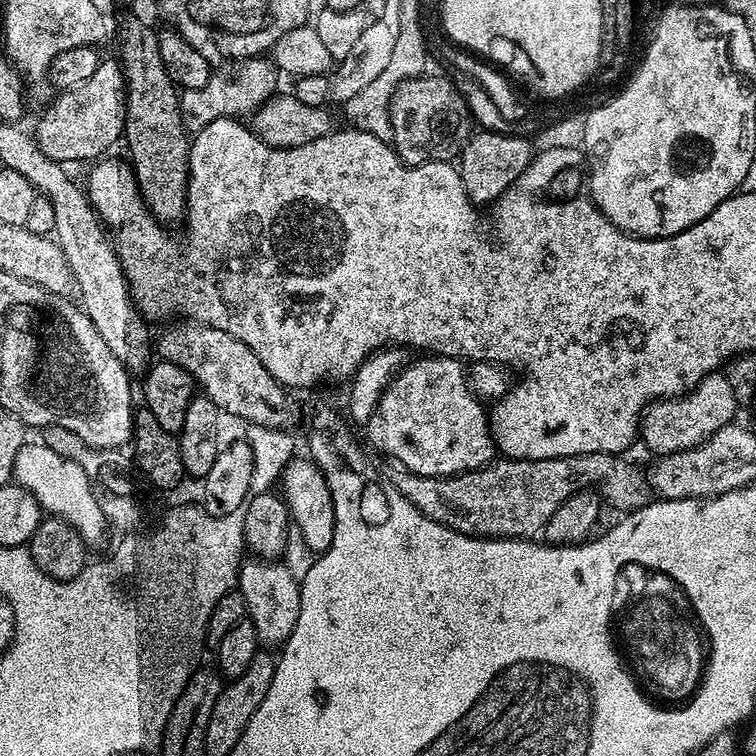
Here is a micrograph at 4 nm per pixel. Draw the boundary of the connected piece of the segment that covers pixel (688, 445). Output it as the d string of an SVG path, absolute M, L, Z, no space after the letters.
M715 372L682 396L669 397L650 404L641 419L640 436L655 457L669 456L704 444L720 428L733 423L737 417L736 411L738 405L727 375Z

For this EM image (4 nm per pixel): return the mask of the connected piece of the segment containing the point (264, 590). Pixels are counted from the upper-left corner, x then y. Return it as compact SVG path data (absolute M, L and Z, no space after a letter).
M249 558L240 565L238 591L244 595L247 619L254 622L256 633L265 645L283 645L294 630L300 613L300 585L279 559Z

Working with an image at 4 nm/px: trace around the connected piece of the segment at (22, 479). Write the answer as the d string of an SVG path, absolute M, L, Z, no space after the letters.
M28 442L16 455L14 480L26 490L30 490L30 494L34 494L45 513L69 520L79 530L85 545L92 546L95 540L103 538L106 521L100 509L97 493L92 493L93 481L84 473L82 466L62 459L43 442Z

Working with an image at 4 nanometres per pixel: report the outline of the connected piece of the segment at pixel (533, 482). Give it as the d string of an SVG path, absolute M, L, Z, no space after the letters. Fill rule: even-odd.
M595 452L585 456L559 456L556 460L510 460L497 459L487 468L475 468L473 472L460 472L457 476L420 476L416 472L396 470L390 476L390 483L402 493L426 518L438 522L447 528L458 530L467 536L481 538L503 538L505 540L519 540L532 538L543 533L547 520L567 499L579 492L595 486L601 497L608 500L620 510L635 510L643 508L650 500L650 484L644 476L631 464L616 454Z

